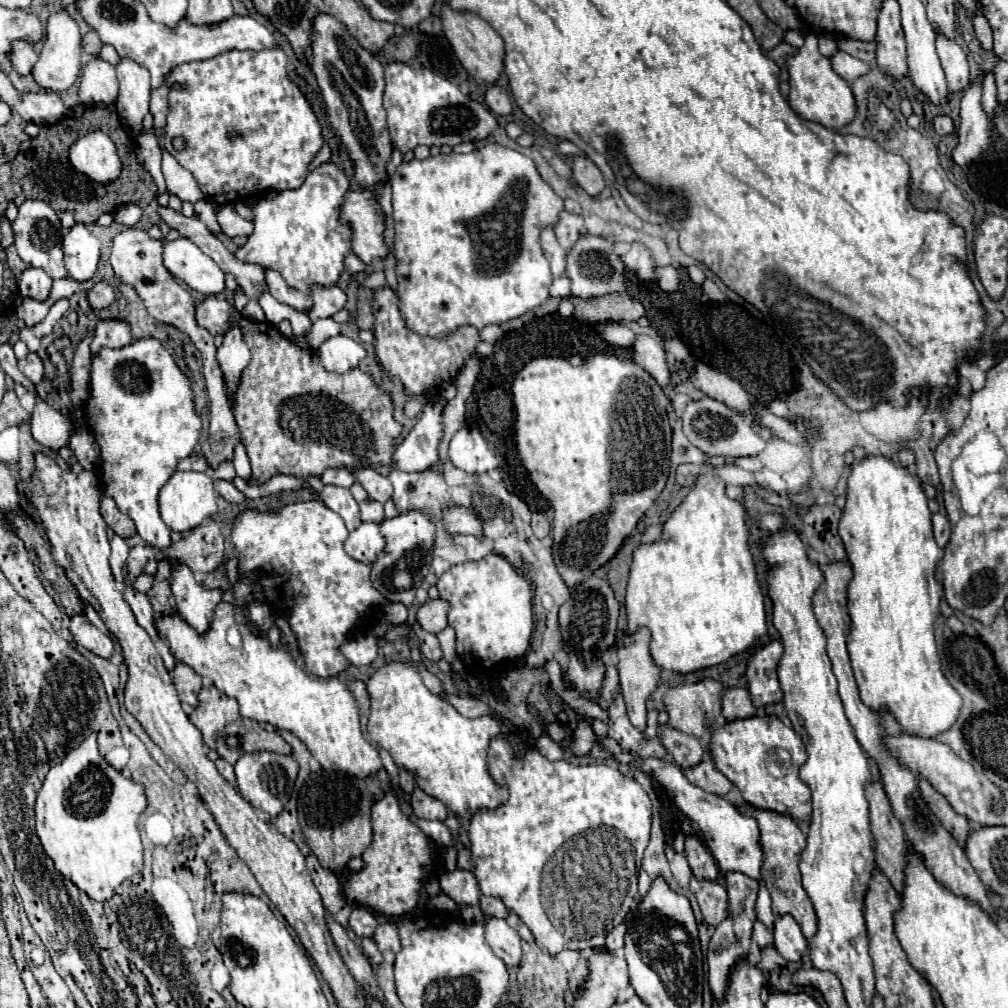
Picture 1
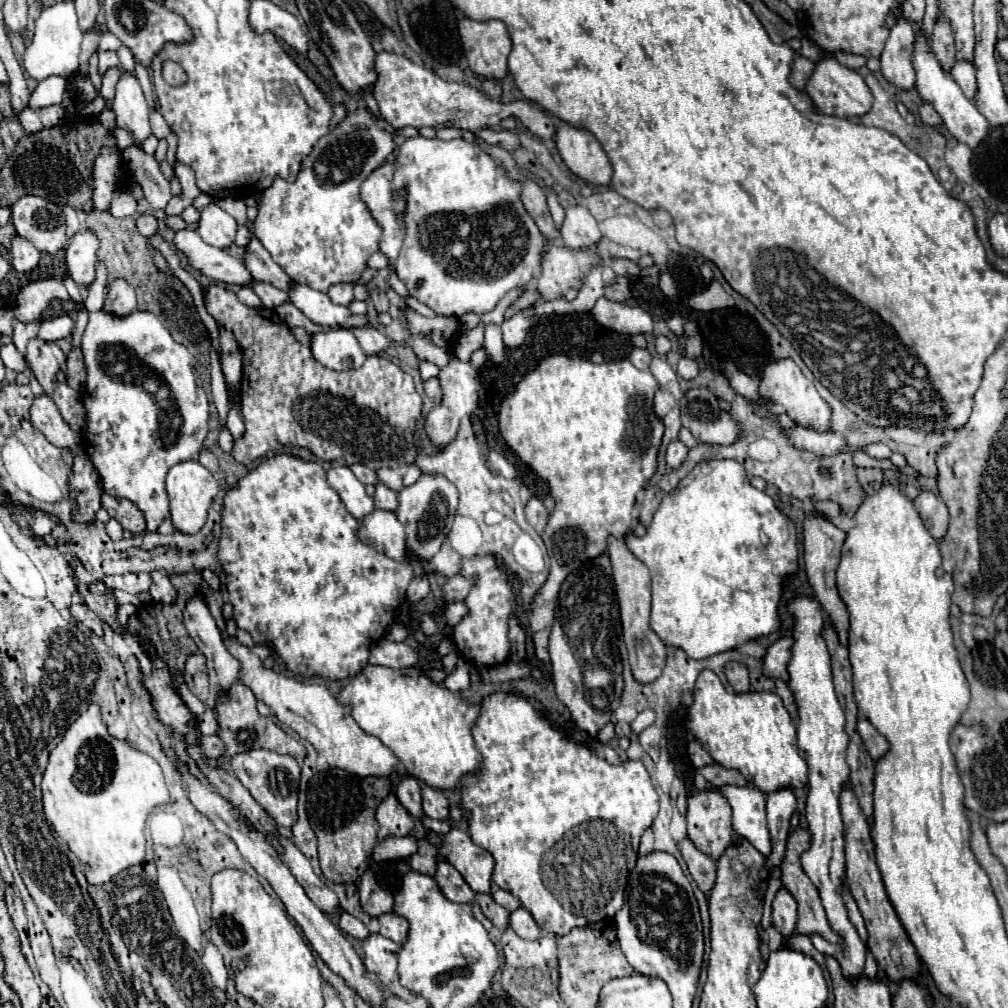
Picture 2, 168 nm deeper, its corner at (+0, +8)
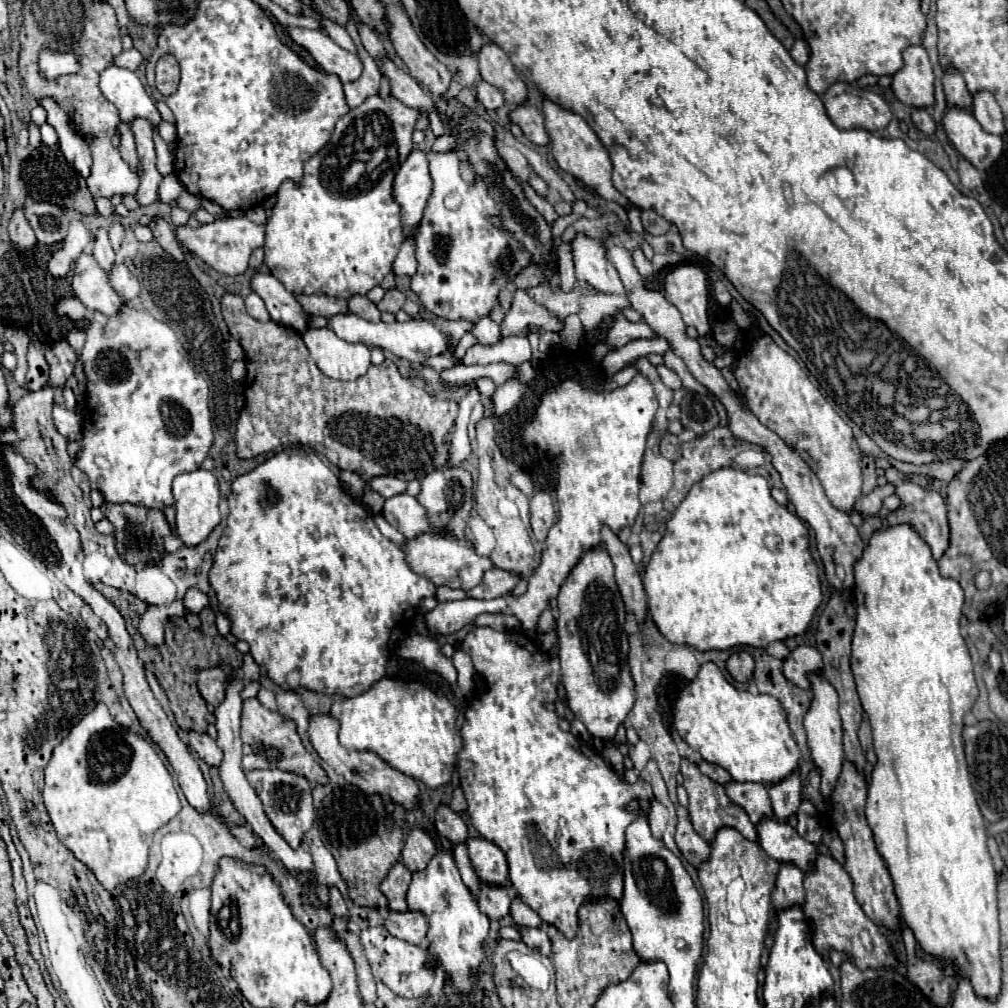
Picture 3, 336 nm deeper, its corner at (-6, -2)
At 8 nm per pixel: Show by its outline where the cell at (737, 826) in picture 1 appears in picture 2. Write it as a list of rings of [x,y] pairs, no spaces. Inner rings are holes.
[[[723,786],[717,788],[733,810],[735,844],[747,840],[763,856],[771,852],[769,830],[765,824],[765,794],[755,786]]]

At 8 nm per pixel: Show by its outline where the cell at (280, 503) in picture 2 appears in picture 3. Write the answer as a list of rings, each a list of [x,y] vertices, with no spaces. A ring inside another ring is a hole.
[[[287,448],[287,450],[267,458],[255,470],[239,476],[231,484],[231,494],[227,500],[229,500],[231,512],[227,518],[227,528],[219,540],[217,554],[213,558],[213,566],[209,572],[209,584],[217,594],[219,610],[223,614],[227,614],[231,620],[231,634],[237,640],[247,640],[253,660],[267,670],[267,676],[277,686],[281,686],[285,690],[297,690],[301,686],[301,688],[331,694],[331,696],[357,696],[357,694],[363,694],[365,690],[369,690],[377,680],[381,680],[387,674],[389,654],[393,652],[399,636],[407,634],[417,604],[423,598],[435,596],[435,584],[429,578],[415,574],[409,568],[403,550],[379,532],[379,528],[373,522],[373,514],[367,512],[365,506],[361,502],[357,502],[343,488],[337,474],[311,450]]]

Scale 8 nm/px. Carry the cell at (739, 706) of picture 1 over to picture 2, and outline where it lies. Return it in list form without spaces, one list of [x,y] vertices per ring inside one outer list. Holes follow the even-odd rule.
[[[729,662],[725,666],[725,676],[727,676],[727,682],[729,686],[737,692],[737,694],[747,694],[751,688],[749,688],[749,674],[747,674],[747,668],[743,664],[737,664],[737,662]]]

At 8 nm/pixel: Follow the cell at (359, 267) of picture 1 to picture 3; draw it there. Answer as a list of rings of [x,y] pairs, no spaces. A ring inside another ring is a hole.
[[[407,238],[399,250],[399,256],[393,262],[393,270],[397,276],[413,276],[417,272],[417,260],[415,260],[415,240]]]

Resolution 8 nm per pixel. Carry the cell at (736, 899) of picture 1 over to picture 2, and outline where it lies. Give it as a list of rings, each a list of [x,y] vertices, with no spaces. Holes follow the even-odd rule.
[[[777,790],[767,794],[767,822],[771,834],[771,854],[765,856],[765,868],[773,870],[781,864],[785,854],[785,842],[791,828],[791,816],[795,814],[795,796],[791,790]]]

